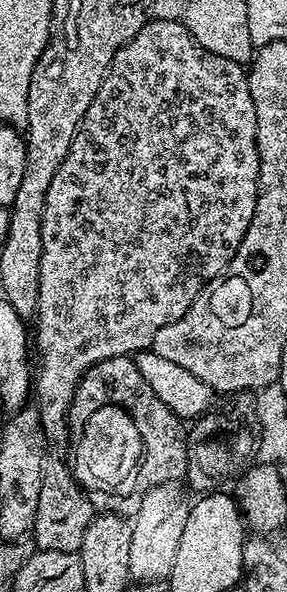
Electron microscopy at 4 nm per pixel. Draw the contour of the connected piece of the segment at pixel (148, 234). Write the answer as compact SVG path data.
M152 17L141 28L141 32L137 32L137 36L126 42L117 52L117 56L113 56L113 64L109 64L109 72L105 80L101 80L101 88L97 88L97 96L93 96L93 104L89 104L89 112L85 112L73 136L69 156L61 160L61 168L57 168L57 173L49 184L49 192L45 192L45 208L41 212L41 280L33 319L41 358L39 376L37 374L33 382L33 396L35 394L37 398L35 400L41 416L41 428L47 437L41 500L37 500L37 516L33 531L33 541L39 550L78 554L85 540L85 528L89 528L97 513L88 491L75 479L69 465L69 442L63 439L70 430L71 433L73 430L69 419L79 381L89 368L101 364L101 360L134 356L140 350L148 349L154 343L157 332L165 328L165 324L181 320L181 316L189 312L193 300L197 300L203 287L226 270L241 240L245 240L245 232L249 232L249 224L255 215L258 195L257 112L253 108L253 96L249 92L247 70L238 62L225 60L225 56L217 56L201 48L201 44L197 44L189 28L185 28L180 22Z

